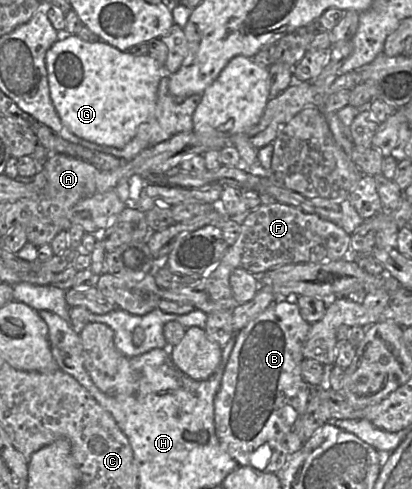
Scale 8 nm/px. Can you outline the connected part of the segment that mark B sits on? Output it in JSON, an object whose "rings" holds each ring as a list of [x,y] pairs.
{"rings":[[[283,298],[276,300],[236,333],[234,348],[214,398],[214,421],[221,446],[239,466],[252,467],[251,456],[260,453],[260,447],[267,446],[271,450],[271,457],[266,467],[260,471],[277,473],[289,456],[304,445],[294,431],[294,423],[305,412],[313,388],[317,388],[305,382],[301,375],[301,363],[305,359],[303,348],[310,326],[302,317],[296,300]]]}

